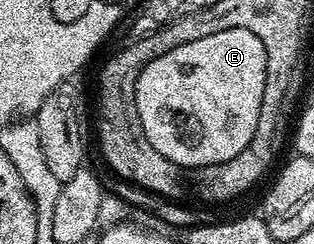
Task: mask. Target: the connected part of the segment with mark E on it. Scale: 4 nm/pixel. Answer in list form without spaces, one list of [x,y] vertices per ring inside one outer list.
[[[232,27],[225,29],[224,32],[214,33],[211,37],[202,37],[201,40],[179,45],[162,54],[161,57],[149,61],[149,65],[145,65],[145,69],[141,69],[141,77],[137,77],[135,96],[137,97],[137,117],[141,117],[141,129],[145,129],[145,137],[149,137],[149,145],[153,145],[153,149],[157,149],[157,153],[161,153],[161,157],[173,161],[180,169],[187,169],[187,167],[194,169],[205,165],[227,163],[233,157],[237,157],[237,153],[241,153],[241,149],[245,149],[245,145],[249,145],[249,141],[253,141],[253,133],[257,129],[258,113],[261,110],[261,97],[265,93],[265,79],[265,47],[261,43],[261,37],[251,33],[248,28]]]

